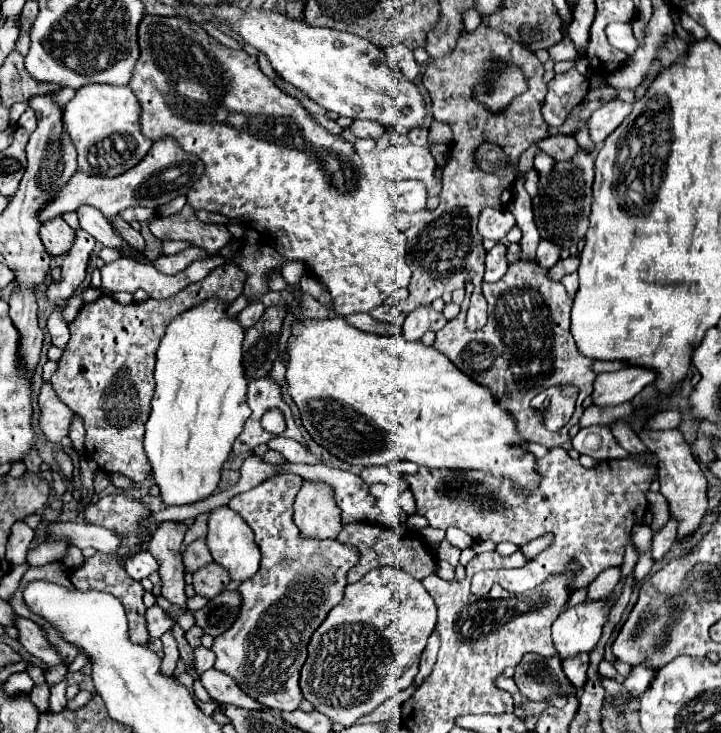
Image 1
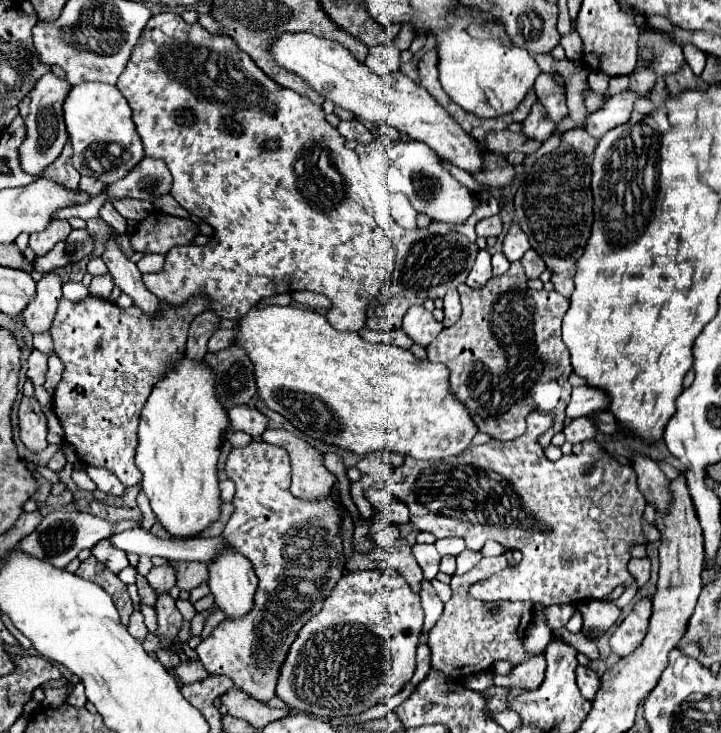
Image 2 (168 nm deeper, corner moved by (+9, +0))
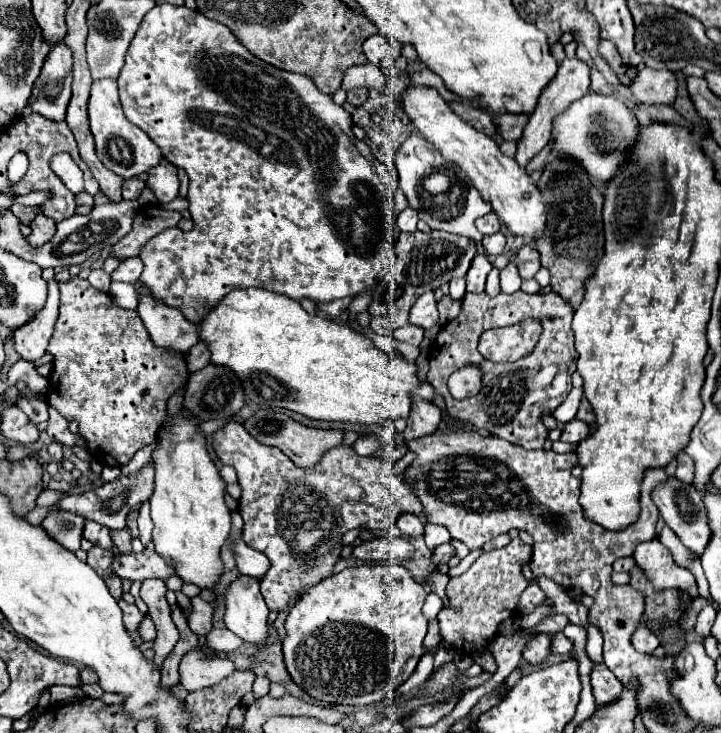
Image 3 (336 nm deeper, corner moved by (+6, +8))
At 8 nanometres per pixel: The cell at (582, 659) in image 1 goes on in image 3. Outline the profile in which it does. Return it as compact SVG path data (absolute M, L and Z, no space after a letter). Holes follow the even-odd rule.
M598 663L592 667L590 683L592 683L592 693L594 693L594 699L598 705L610 703L614 699L614 695L618 695L622 691L622 685L618 685L618 681L614 679L614 673L604 663Z

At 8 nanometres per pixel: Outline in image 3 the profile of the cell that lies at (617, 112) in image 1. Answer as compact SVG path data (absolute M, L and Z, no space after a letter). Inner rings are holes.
M644 67L632 79L630 91L640 103L672 105L672 101L676 99L676 79L670 71L654 71L654 69Z

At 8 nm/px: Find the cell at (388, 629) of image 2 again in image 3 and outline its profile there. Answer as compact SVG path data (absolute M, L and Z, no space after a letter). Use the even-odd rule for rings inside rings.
M376 563L376 565L354 565L354 567L346 567L344 571L324 579L322 583L318 583L314 589L308 591L308 595L302 595L302 599L290 609L288 617L286 617L286 637L282 641L282 651L284 651L284 663L286 669L292 677L292 681L306 691L312 699L328 703L328 705L372 705L382 701L384 697L388 697L400 683L404 683L412 671L416 669L422 653L424 653L424 637L426 637L426 627L428 621L422 615L422 605L426 599L426 591L420 583L416 583L416 579L412 577L412 573L402 567L400 563Z

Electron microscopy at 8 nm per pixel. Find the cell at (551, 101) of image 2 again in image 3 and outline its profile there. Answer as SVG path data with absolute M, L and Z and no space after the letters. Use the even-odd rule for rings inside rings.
M566 57L566 59L560 63L554 79L546 85L546 91L542 91L540 101L538 101L538 107L536 107L536 111L530 115L530 121L528 121L528 125L526 125L526 129L524 129L524 135L522 135L522 139L518 141L516 161L518 161L520 167L526 167L526 163L528 163L536 153L540 153L542 147L548 143L548 139L550 139L550 135L552 135L554 117L560 115L562 111L566 111L576 99L584 97L588 91L590 91L590 69L588 69L586 63L580 61L578 57L572 57L572 59Z

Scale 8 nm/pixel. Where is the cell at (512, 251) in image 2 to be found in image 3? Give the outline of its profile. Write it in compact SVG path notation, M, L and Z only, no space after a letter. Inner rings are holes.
M510 255L508 265L500 271L500 289L504 293L514 293L520 289L520 283L522 283L522 279L518 275L518 269L514 267L514 255Z

